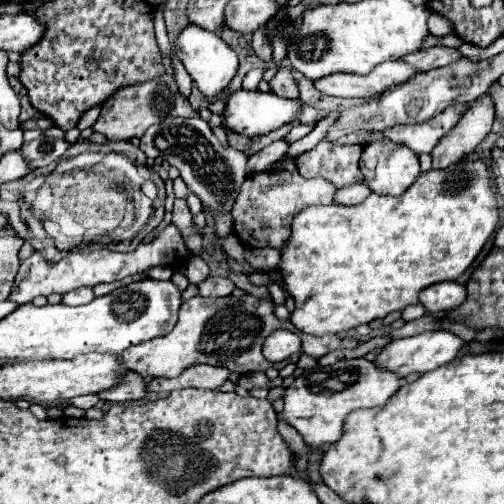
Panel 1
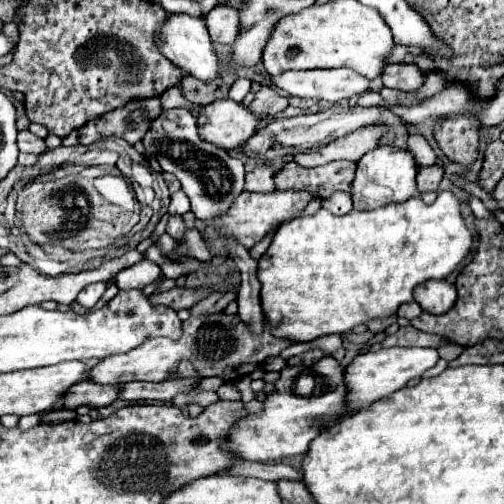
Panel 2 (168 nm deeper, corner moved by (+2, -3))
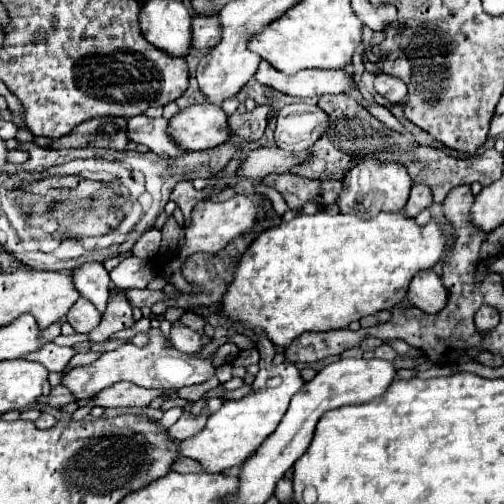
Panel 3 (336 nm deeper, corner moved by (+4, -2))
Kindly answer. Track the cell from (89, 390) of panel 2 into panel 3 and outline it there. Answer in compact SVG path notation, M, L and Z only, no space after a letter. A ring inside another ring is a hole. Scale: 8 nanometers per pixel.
M54 386L48 396L42 394L40 400L38 400L38 404L42 404L42 406L48 406L48 404L50 404L52 408L60 408L60 406L70 404L70 402L74 402L74 396L72 396L70 390L64 388L64 386Z

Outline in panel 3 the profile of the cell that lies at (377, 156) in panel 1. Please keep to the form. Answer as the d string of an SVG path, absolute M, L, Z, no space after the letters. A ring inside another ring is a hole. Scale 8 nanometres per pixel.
M364 160L360 164L356 164L342 180L342 192L336 200L340 212L344 214L354 214L360 218L372 218L378 212L394 212L394 210L402 210L410 188L412 188L412 180L406 172L404 166L396 164L396 162L380 162L380 160Z

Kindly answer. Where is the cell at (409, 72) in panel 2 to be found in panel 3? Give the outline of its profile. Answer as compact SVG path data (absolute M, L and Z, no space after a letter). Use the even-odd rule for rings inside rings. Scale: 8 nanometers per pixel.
M378 74L376 82L374 82L374 88L390 104L400 104L406 98L406 84L402 80L398 80L396 76Z

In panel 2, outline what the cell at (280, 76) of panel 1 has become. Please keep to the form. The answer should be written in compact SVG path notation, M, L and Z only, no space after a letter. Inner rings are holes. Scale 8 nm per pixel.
M262 85L260 91L256 93L256 99L250 103L250 109L260 117L282 113L286 107L288 107L288 97L280 95L276 89L268 85Z

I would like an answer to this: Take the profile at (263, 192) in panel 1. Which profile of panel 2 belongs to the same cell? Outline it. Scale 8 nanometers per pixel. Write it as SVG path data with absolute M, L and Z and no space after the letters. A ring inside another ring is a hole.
M244 191L244 193L240 193L240 197L230 207L230 211L218 219L218 223L216 223L218 231L214 227L206 229L206 235L210 241L210 253L212 255L226 255L228 249L224 245L224 239L228 235L236 237L238 241L242 241L242 245L246 249L250 249L252 245L262 241L276 225L302 213L312 199L314 199L314 195L306 193L306 191L272 191L272 193L248 193L248 191Z

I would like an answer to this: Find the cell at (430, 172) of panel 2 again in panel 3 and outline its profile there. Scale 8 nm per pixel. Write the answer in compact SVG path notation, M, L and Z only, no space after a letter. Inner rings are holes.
M416 184L416 186L412 186L412 192L410 192L410 198L408 198L408 204L406 204L404 212L406 212L408 218L416 218L418 212L428 208L430 204L432 204L430 188L424 186L424 184Z

